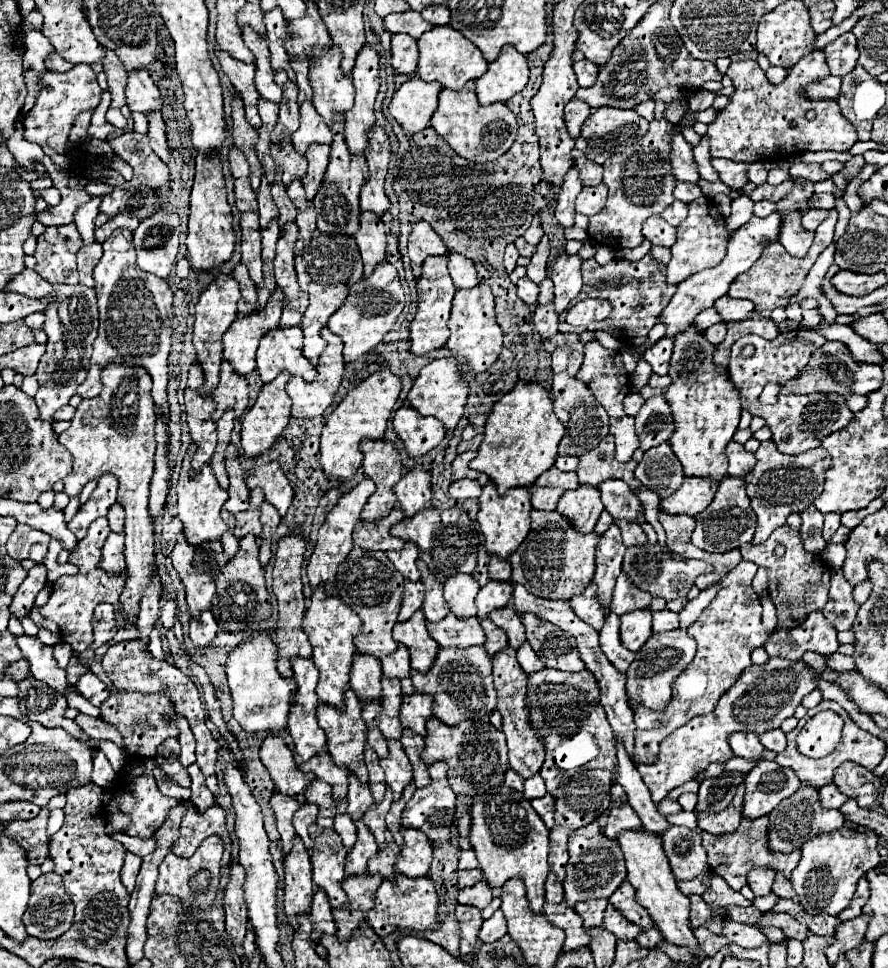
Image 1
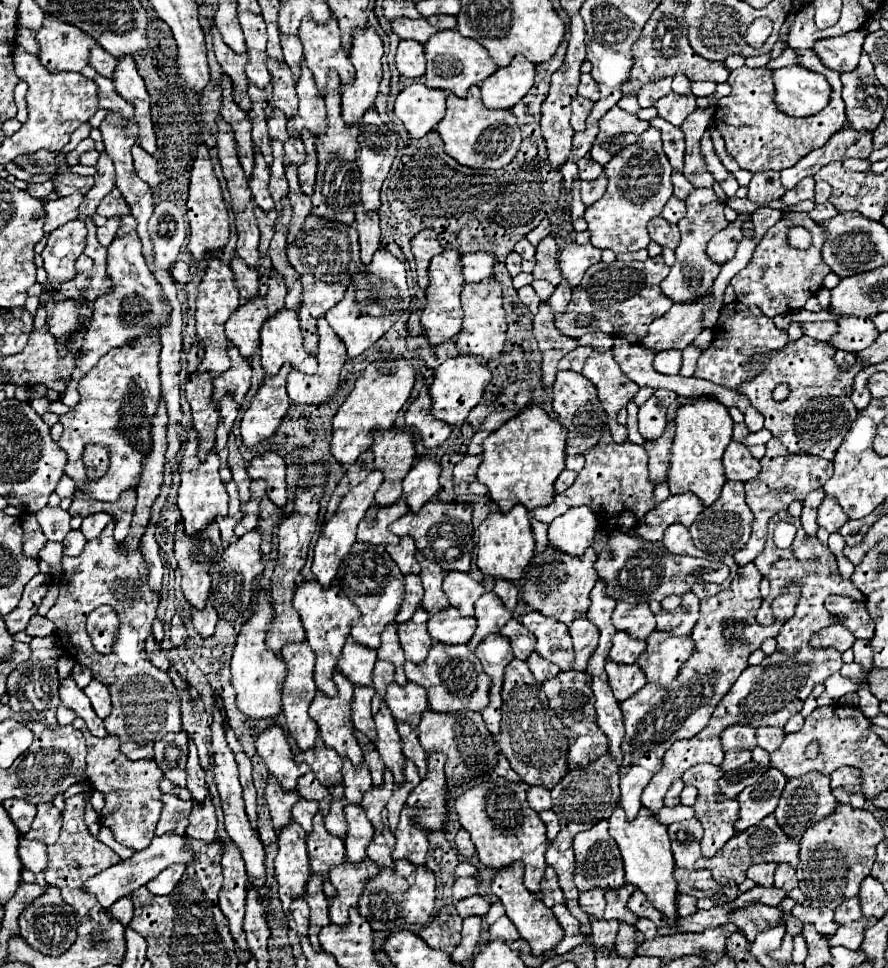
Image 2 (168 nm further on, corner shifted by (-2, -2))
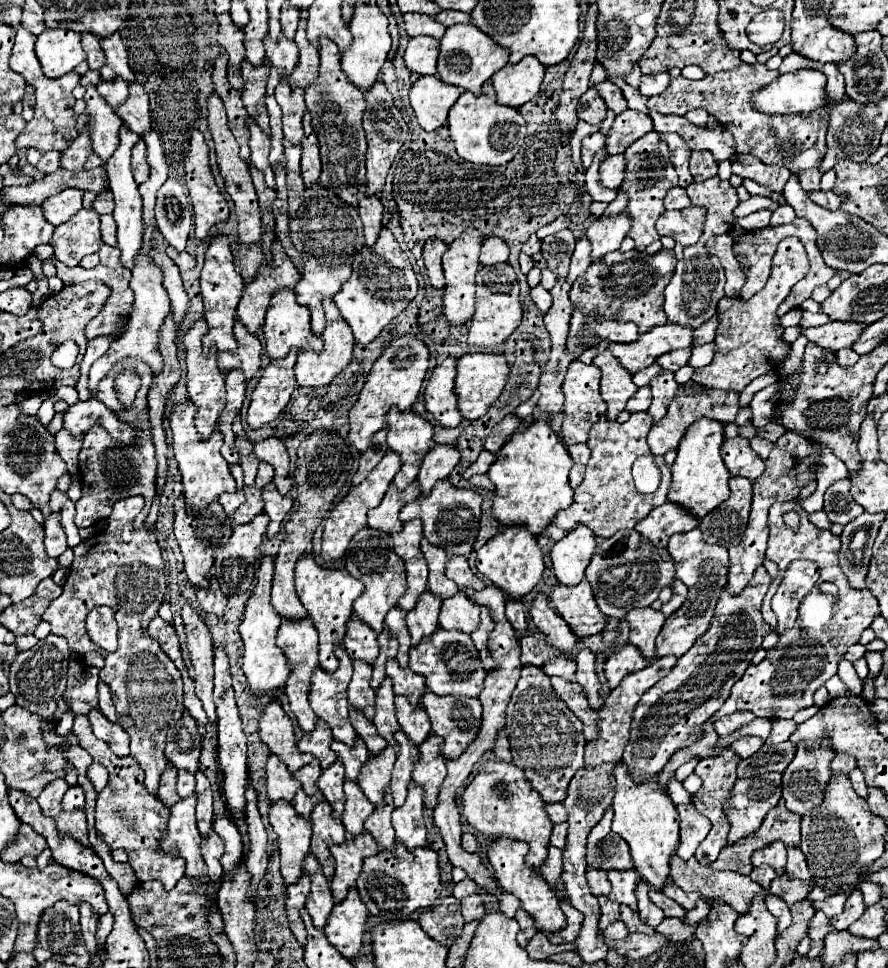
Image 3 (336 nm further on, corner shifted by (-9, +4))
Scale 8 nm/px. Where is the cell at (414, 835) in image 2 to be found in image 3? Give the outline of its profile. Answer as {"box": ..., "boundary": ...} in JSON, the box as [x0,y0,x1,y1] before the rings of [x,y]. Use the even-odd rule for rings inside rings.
{"box":[393,781,427,849],"boundary":[[[411,781],[407,801],[401,809],[393,811],[393,827],[397,839],[407,849],[417,849],[427,845],[427,829],[423,821],[423,789]]]}

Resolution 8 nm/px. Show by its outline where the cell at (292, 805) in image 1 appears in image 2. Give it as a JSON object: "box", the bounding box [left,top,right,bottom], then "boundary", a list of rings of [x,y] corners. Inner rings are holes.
{"box":[264,775,300,829],"boundary":[[[274,775],[268,777],[268,783],[264,787],[264,797],[266,797],[266,803],[268,803],[268,809],[270,809],[270,817],[272,817],[272,825],[276,829],[288,825],[292,821],[290,817],[290,809],[292,805],[300,799],[298,791],[286,791],[278,779]]]}

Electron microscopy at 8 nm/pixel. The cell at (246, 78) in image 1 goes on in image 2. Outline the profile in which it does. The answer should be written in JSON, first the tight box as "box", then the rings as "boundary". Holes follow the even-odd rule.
{"box":[212,23,250,111],"boundary":[[[212,23],[212,37],[214,37],[214,53],[216,53],[216,59],[220,63],[220,67],[224,69],[224,73],[232,79],[232,89],[234,89],[234,99],[236,103],[244,109],[244,111],[250,111],[250,99],[248,99],[248,93],[246,93],[246,87],[248,87],[248,77],[244,73],[244,67],[248,63],[248,53],[234,53],[224,41],[222,41],[222,35],[220,31],[216,29],[216,25]]]}

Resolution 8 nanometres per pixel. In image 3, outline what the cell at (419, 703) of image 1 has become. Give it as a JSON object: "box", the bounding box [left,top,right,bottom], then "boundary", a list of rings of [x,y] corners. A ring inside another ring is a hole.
{"box":[387,659,427,705],"boundary":[[[395,659],[387,661],[387,675],[393,683],[395,695],[403,695],[411,701],[411,705],[419,705],[423,693],[427,691],[423,675],[417,675],[411,669],[401,669]]]}

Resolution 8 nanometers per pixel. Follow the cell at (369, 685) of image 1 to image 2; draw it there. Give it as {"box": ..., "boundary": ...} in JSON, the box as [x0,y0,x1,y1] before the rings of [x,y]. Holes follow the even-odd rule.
{"box":[338,641,376,685],"boundary":[[[348,641],[342,649],[338,667],[340,671],[356,685],[356,683],[364,683],[370,685],[372,683],[372,669],[376,663],[376,651],[370,647],[360,647],[360,643]]]}

